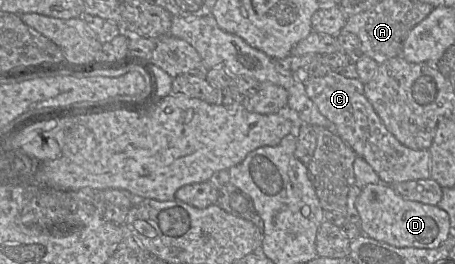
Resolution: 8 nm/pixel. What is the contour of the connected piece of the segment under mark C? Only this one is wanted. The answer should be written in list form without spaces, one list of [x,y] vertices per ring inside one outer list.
[[[330,71],[323,77],[307,78],[304,84],[307,96],[336,126],[338,136],[372,167],[383,183],[393,185],[431,177],[429,150],[410,149],[386,129],[365,97],[364,84],[358,78],[350,79]]]

